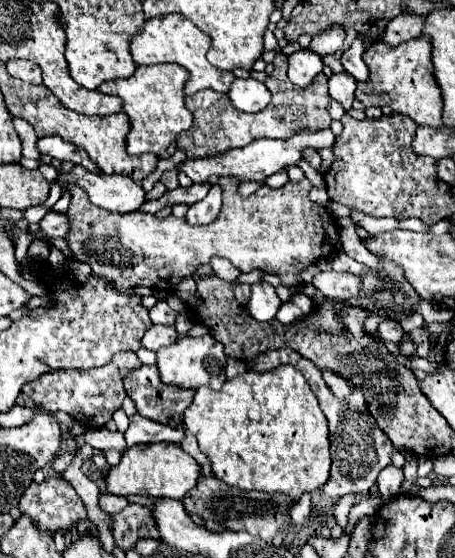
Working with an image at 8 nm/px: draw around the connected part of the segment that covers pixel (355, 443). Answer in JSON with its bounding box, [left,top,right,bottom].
[248,348,394,500]

